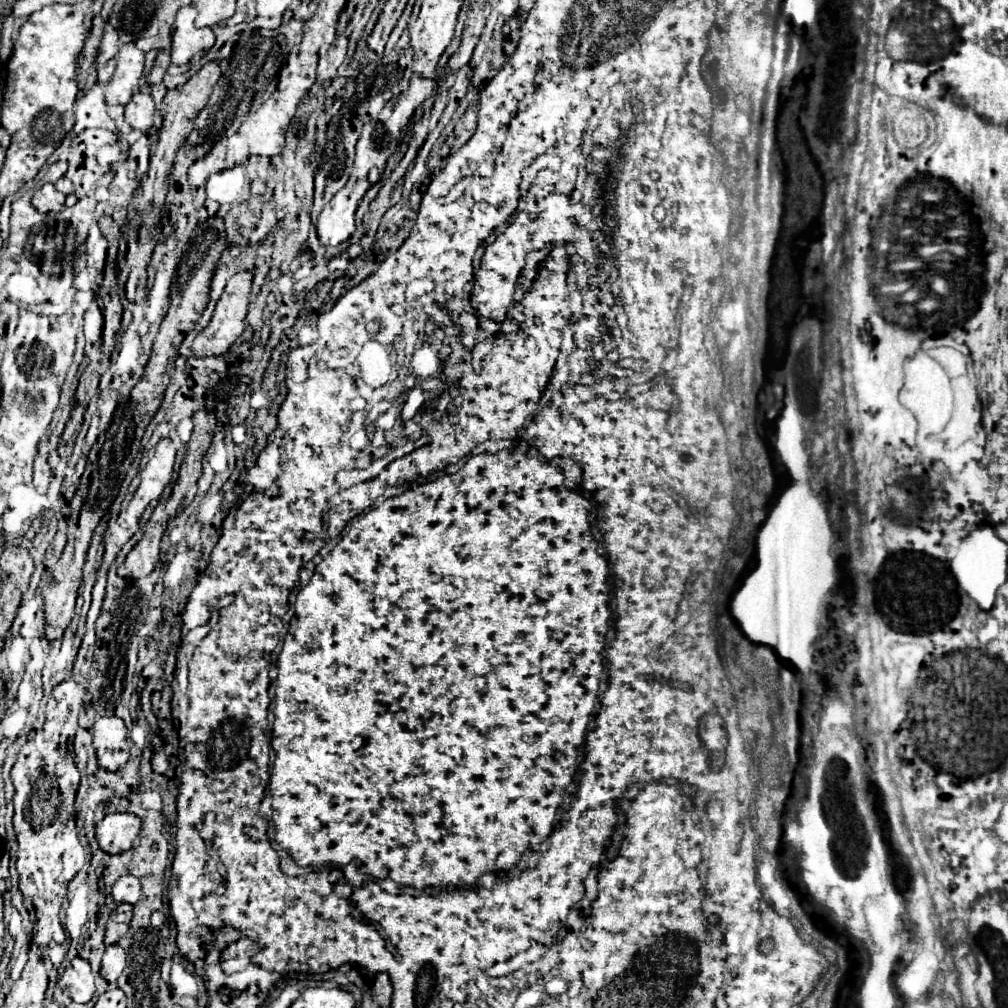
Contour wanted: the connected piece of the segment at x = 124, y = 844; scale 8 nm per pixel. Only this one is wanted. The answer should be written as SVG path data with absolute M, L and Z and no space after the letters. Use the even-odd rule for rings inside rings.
M108 813L96 825L96 839L106 853L128 851L140 833L140 817L134 813Z

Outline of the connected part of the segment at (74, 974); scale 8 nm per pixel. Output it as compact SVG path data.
M72 959L60 977L60 985L76 1003L88 1003L94 997L94 971L88 961Z

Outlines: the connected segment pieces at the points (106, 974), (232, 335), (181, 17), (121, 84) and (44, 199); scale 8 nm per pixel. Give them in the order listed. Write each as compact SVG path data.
M110 945L102 957L102 969L100 969L100 975L110 983L114 985L116 979L120 977L120 973L124 971L124 965L126 965L126 953L120 945Z
M240 271L240 273L236 273L236 275L228 281L228 285L226 285L222 297L220 297L218 303L216 303L212 321L208 323L206 329L202 329L202 331L196 335L196 339L194 339L194 343L192 343L192 355L194 355L194 357L222 355L222 353L226 353L226 351L232 347L232 343L242 335L242 331L244 331L244 317L246 317L246 309L248 309L248 303L250 303L250 287L252 287L252 273L250 273L250 271Z
M186 5L184 9L178 9L174 33L172 33L172 63L174 65L188 65L190 59L200 53L208 51L214 45L214 33L210 27L198 29L194 25L196 19L196 7Z
M136 43L122 45L116 59L116 71L112 75L112 81L104 87L106 103L126 105L130 97L138 91L138 79L142 77L142 69L144 69L144 51L140 51Z
M52 183L42 185L40 189L34 191L32 197L32 205L40 211L40 213L50 213L50 211L64 211L64 199L66 195L60 193Z

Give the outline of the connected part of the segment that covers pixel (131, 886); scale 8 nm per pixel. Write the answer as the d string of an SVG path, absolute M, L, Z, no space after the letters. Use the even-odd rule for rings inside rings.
M122 875L112 889L112 897L116 903L134 905L140 899L140 879L134 875Z

